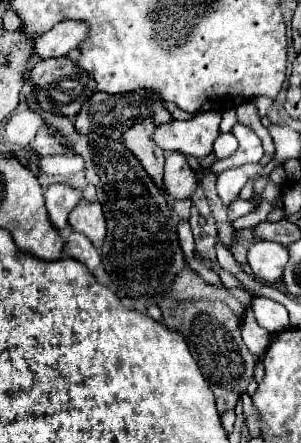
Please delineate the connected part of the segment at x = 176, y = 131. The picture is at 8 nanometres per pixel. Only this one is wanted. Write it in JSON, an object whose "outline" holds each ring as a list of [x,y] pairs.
{"outline":[[[219,111],[197,113],[191,121],[173,119],[167,125],[159,125],[155,131],[155,143],[167,153],[181,151],[197,159],[211,153],[213,141],[219,137]]]}

